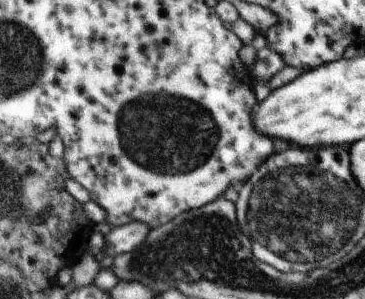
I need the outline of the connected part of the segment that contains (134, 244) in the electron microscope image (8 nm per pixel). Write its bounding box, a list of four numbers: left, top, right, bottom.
[102,221,151,256]

